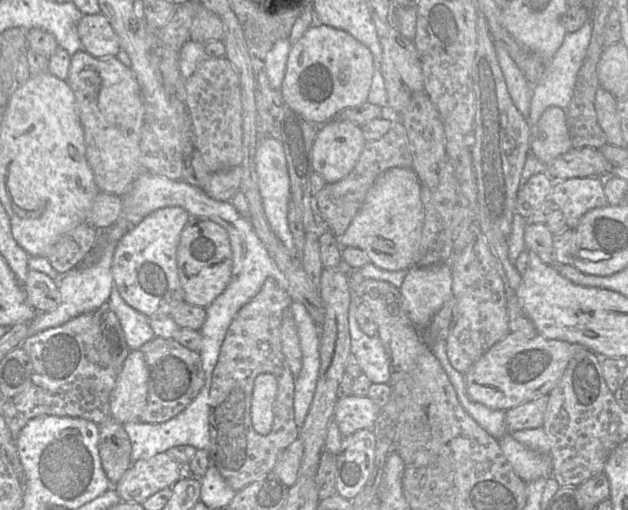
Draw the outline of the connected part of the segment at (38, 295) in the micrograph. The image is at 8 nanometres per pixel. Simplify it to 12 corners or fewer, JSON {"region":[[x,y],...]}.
{"region":[[30,269],[22,287],[37,312],[61,302],[58,282]]}

